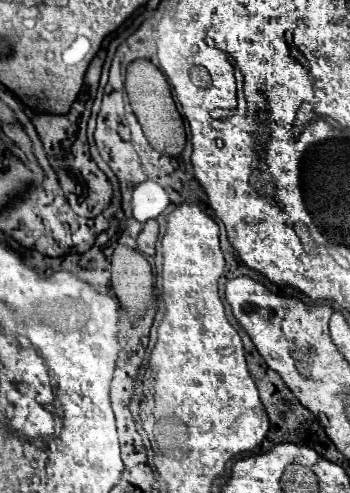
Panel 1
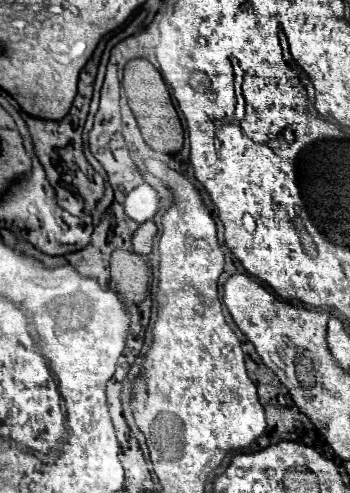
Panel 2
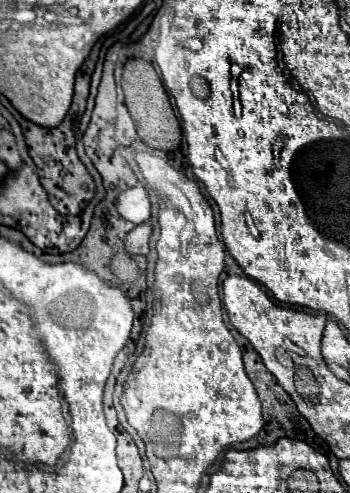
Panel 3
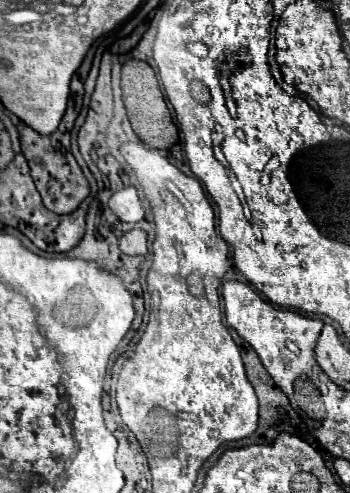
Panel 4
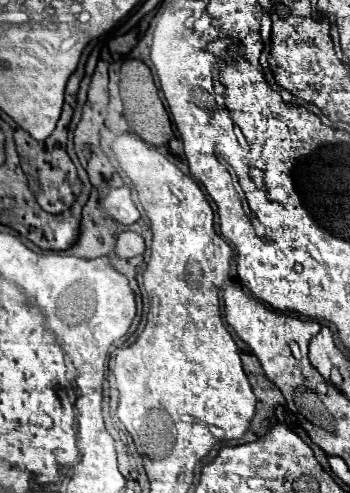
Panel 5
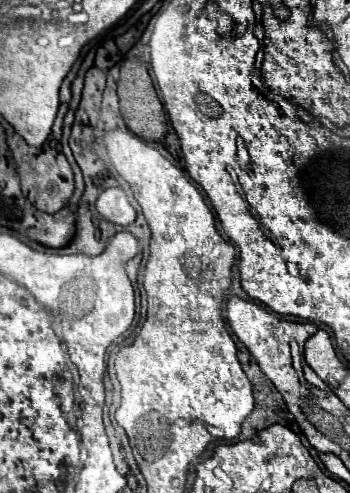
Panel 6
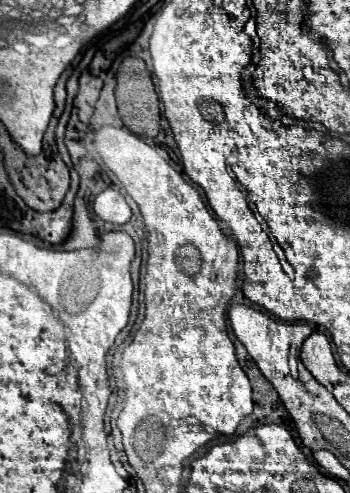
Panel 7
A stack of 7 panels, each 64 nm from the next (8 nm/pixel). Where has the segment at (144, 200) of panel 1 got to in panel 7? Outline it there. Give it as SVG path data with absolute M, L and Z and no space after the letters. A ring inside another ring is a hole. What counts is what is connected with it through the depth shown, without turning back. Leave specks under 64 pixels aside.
M108 188L104 192L100 192L94 198L94 214L104 220L104 222L112 222L112 224L126 224L130 220L130 206L126 204L126 200L122 198L122 194L114 188Z

